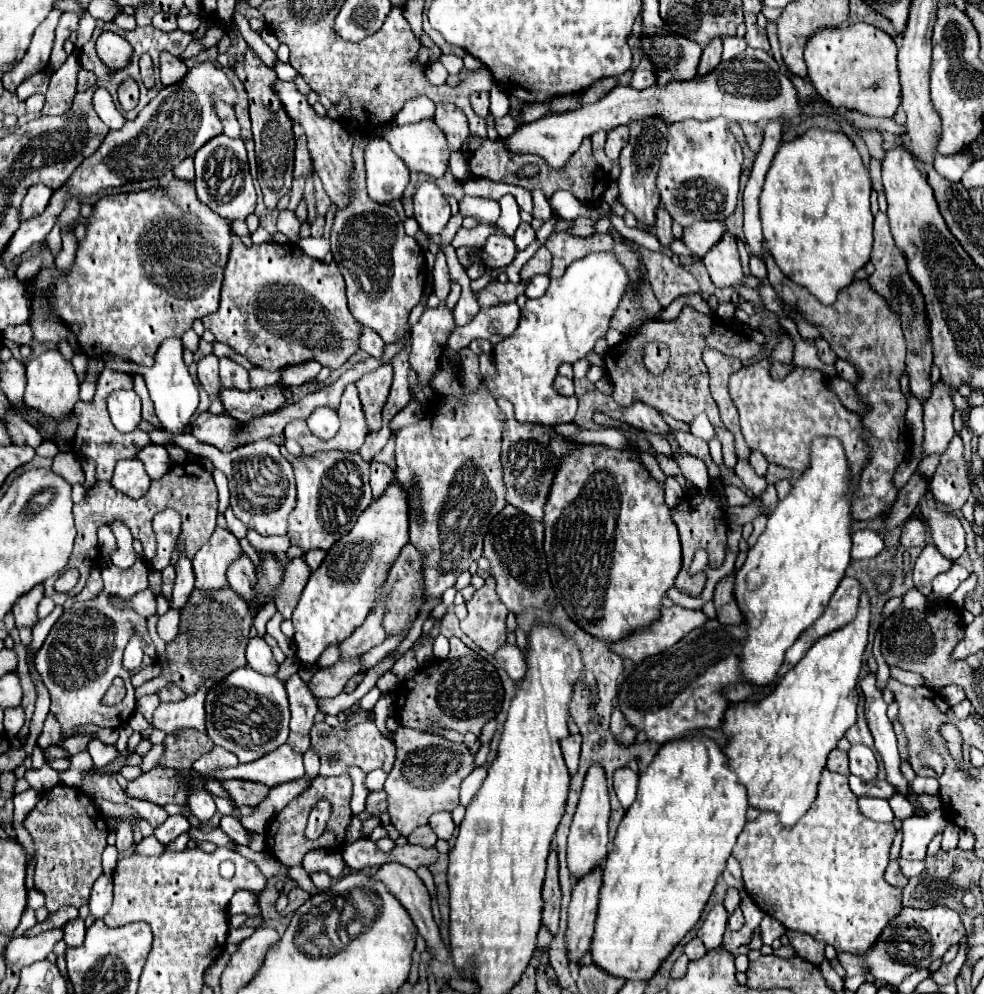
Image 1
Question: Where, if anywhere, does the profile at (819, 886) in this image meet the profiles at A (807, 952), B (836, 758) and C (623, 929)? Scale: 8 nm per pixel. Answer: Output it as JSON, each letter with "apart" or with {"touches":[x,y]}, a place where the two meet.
{"A":{"touches":[807,935]},"B":{"touches":[836,772]},"C":{"touches":[737,838]}}

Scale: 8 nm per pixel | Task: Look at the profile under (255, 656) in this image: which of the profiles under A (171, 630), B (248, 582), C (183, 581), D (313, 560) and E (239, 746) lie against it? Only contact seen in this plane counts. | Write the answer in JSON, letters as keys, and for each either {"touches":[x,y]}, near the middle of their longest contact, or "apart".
{"A":"apart","B":"apart","C":"apart","D":"apart","E":{"touches":[259,672]}}

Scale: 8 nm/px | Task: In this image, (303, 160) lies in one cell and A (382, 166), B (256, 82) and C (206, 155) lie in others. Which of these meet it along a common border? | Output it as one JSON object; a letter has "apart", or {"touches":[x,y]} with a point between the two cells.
{"A":"apart","B":{"touches":[294,150]},"C":"apart"}

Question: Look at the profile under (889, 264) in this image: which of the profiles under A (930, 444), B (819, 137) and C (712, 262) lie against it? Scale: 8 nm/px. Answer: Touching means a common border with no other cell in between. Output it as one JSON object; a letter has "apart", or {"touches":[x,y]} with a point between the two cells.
{"A":{"touches":[929,396]},"B":{"touches":[872,237]},"C":"apart"}

